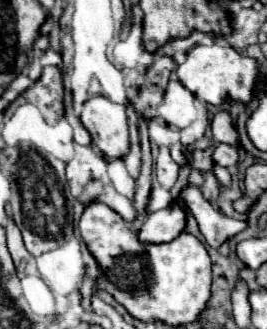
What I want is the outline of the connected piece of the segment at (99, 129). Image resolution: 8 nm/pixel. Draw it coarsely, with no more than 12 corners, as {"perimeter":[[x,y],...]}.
{"perimeter":[[91,97],[83,127],[109,159],[129,153],[125,105]]}

